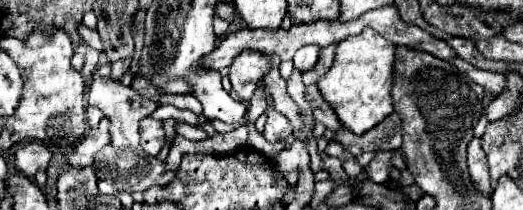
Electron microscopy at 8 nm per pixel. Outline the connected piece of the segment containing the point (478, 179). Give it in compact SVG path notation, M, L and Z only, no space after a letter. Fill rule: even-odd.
M473 138L467 146L467 166L473 184L483 190L485 194L491 194L491 184L489 184L489 168L487 168L487 158L481 148L481 140Z

